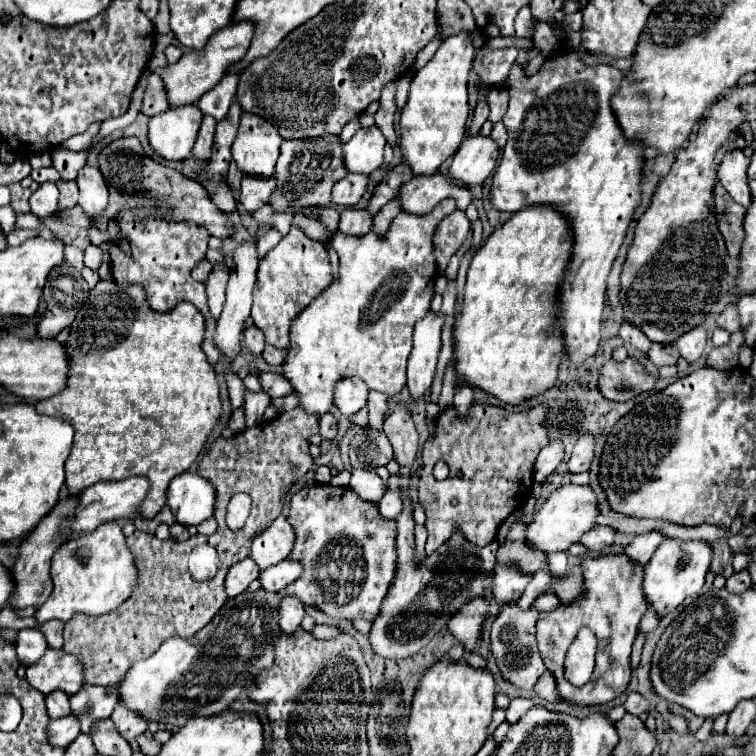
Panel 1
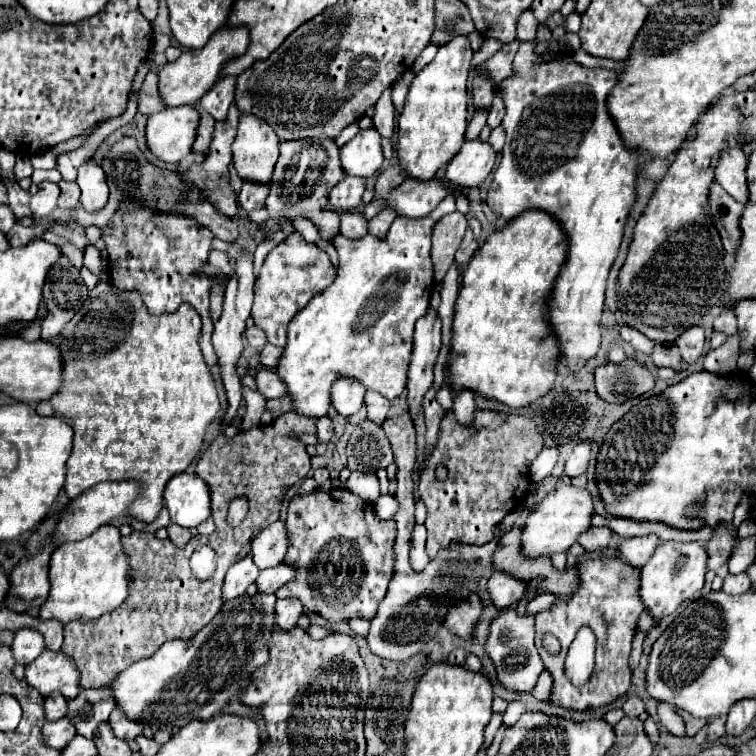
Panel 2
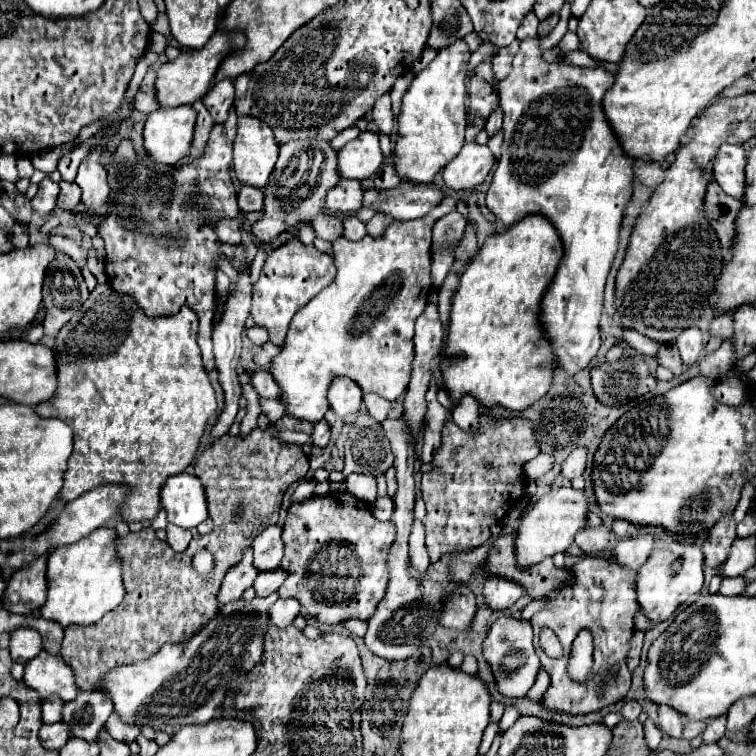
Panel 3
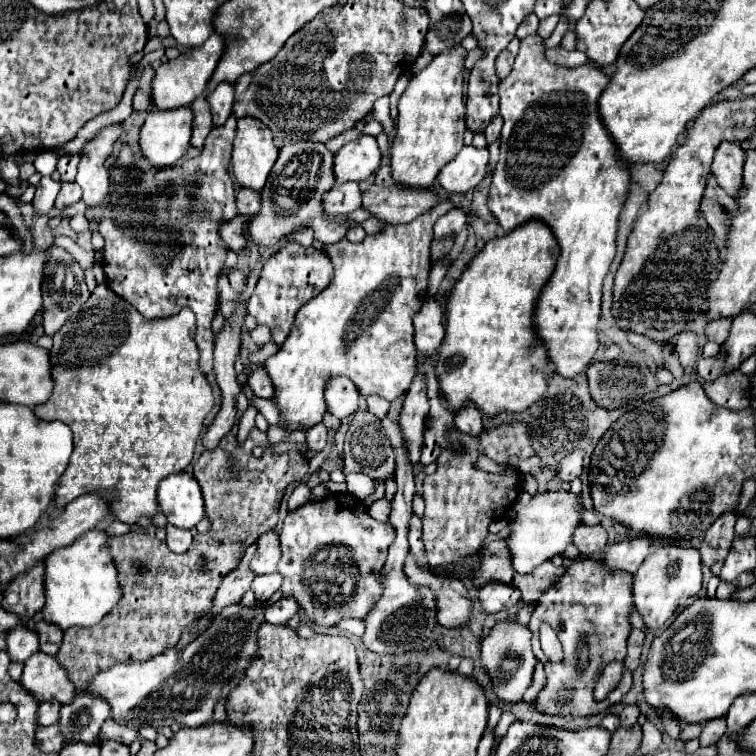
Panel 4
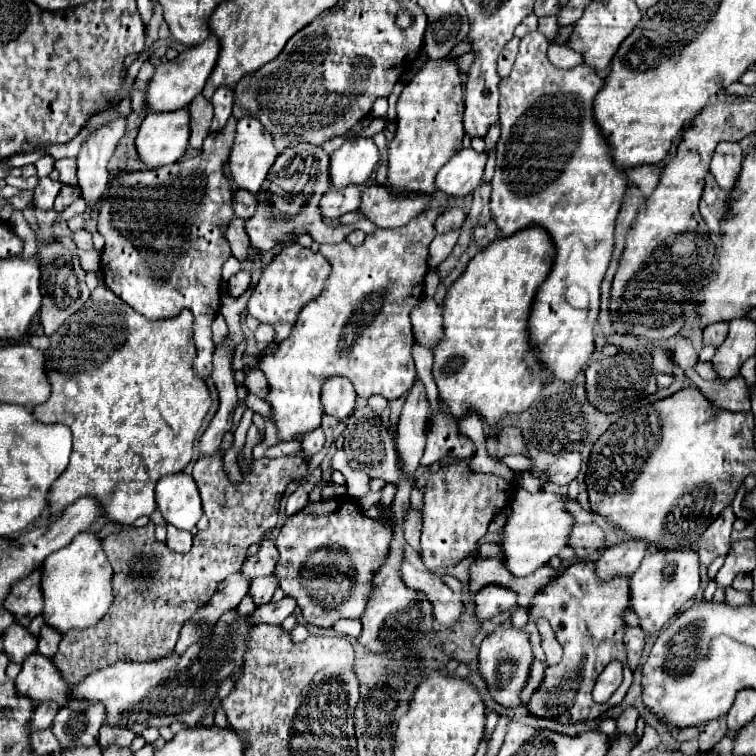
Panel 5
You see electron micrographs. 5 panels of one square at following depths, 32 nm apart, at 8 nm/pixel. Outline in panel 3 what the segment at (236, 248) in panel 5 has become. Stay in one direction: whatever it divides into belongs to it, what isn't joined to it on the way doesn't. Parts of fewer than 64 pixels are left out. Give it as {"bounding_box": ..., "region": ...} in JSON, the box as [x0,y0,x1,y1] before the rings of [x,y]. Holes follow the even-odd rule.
{"bounding_box":[212,218,242,244],"region":[[[218,218],[216,222],[212,222],[212,228],[222,242],[238,244],[240,242],[240,224],[242,224],[242,218],[232,218],[232,220]]]}

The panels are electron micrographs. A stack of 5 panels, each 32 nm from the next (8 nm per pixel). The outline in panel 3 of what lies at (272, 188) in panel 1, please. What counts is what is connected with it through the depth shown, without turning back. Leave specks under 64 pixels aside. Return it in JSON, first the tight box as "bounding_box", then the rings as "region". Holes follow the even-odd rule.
{"bounding_box":[238,186,264,212],"region":[[[242,186],[240,192],[238,192],[238,206],[240,206],[242,212],[262,210],[262,206],[264,206],[264,188]]]}

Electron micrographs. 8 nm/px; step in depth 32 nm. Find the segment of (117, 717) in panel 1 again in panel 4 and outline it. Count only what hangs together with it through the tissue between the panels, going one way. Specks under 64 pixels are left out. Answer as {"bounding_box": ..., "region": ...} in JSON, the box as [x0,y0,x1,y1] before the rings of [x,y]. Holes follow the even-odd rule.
{"bounding_box":[100,718,138,746],"region":[[[108,718],[104,724],[102,724],[102,730],[100,730],[106,738],[110,740],[116,740],[116,742],[122,742],[126,746],[130,746],[136,738],[138,738],[138,730],[136,728],[128,728],[124,724],[116,724],[116,720]]]}

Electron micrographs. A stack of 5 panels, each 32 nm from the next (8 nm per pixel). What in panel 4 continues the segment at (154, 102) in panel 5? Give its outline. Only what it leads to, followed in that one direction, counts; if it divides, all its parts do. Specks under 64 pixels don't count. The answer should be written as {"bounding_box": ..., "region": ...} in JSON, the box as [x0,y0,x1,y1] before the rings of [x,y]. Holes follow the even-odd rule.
{"bounding_box":[152,32,226,110],"region":[[[214,32],[202,48],[190,48],[186,52],[182,52],[176,60],[168,60],[164,64],[160,64],[156,68],[156,78],[152,82],[152,100],[156,104],[158,110],[168,110],[168,108],[180,108],[180,106],[190,106],[200,94],[204,94],[216,66],[218,60],[222,58],[226,48],[226,40],[224,36],[218,36],[218,32]]]}

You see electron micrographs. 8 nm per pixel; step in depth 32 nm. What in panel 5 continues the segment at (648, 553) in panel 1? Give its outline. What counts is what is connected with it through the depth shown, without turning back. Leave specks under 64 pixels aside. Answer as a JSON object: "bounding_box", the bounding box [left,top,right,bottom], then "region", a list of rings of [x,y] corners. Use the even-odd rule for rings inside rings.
{"bounding_box":[596,540,650,580],"region":[[[624,540],[620,544],[614,544],[606,548],[602,558],[596,562],[598,576],[602,580],[614,576],[632,576],[648,552],[650,548],[644,544],[644,540]]]}

